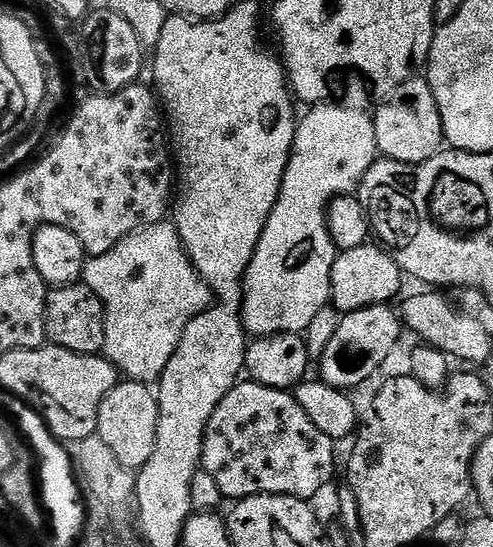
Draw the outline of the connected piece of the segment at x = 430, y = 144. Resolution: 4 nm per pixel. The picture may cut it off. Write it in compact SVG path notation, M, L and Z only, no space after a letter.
M425 79L405 81L383 101L386 102L379 107L378 113L373 114L379 154L383 158L409 165L419 165L436 156L443 148L444 134L440 111L430 90L430 82Z

